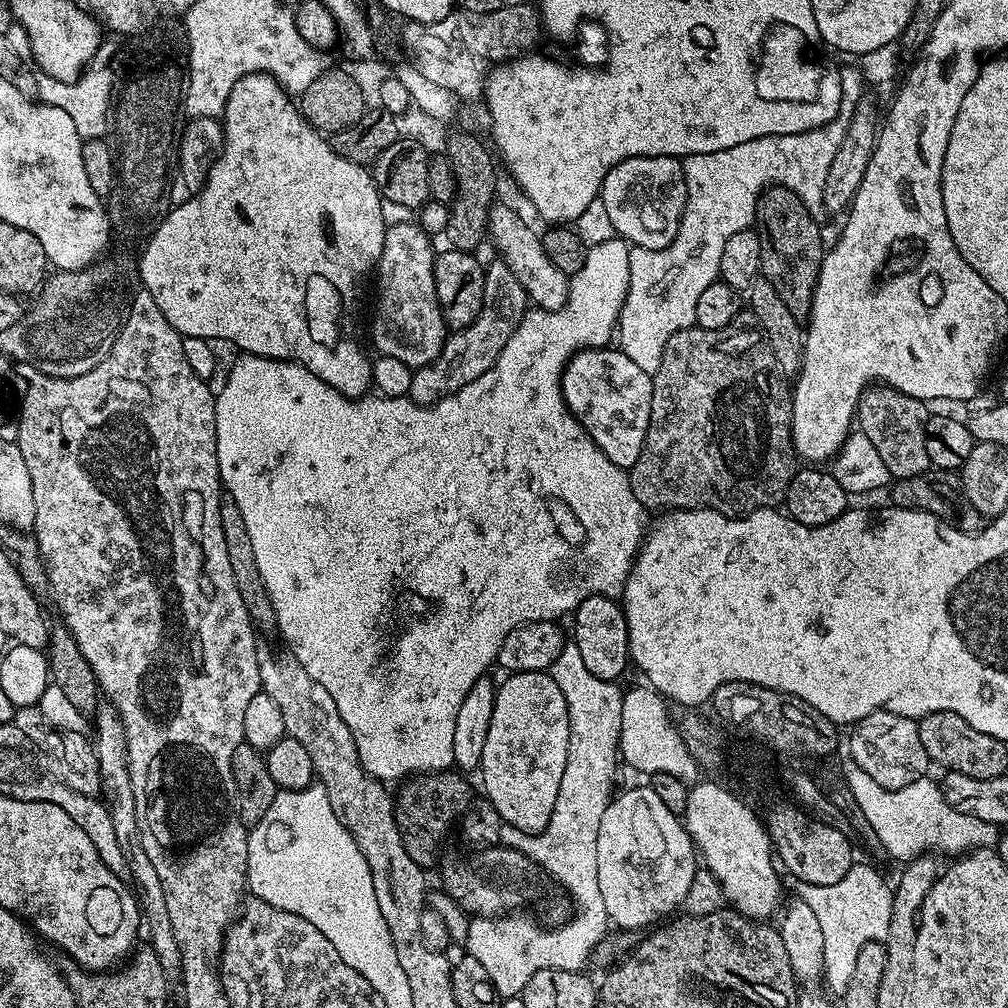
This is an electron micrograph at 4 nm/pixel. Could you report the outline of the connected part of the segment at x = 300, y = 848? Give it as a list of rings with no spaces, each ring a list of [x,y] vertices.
[[[319,782],[297,792],[277,791],[265,816],[249,831],[248,888],[253,897],[272,908],[298,914],[306,918],[306,922],[318,926],[366,982],[375,984],[376,988],[388,988],[386,1002],[400,1002],[402,994],[410,994],[410,982],[406,982],[406,973],[398,963],[386,918],[382,918],[382,910],[378,910],[378,898],[374,898],[370,866],[358,842],[354,842],[346,826],[338,822],[338,814],[334,814],[334,806],[330,806],[330,798]]]

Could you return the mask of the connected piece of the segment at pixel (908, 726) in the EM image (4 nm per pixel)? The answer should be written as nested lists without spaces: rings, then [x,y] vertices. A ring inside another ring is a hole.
[[[886,711],[875,712],[855,725],[851,732],[852,737],[848,740],[848,752],[852,755],[849,756],[851,763],[866,770],[866,774],[870,774],[870,778],[874,778],[874,782],[878,786],[886,789],[901,788],[902,786],[910,786],[910,782],[918,782],[929,775],[930,761],[926,754],[926,746],[922,746],[920,725],[913,717],[899,716]]]

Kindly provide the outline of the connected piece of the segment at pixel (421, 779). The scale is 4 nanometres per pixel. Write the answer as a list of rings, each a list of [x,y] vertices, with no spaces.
[[[456,770],[421,774],[405,783],[401,787],[405,788],[401,790],[400,797],[395,797],[394,807],[398,830],[402,834],[402,846],[406,846],[406,854],[410,854],[420,868],[431,870],[435,866],[448,831],[461,823],[474,801],[472,788],[463,779],[467,780]]]

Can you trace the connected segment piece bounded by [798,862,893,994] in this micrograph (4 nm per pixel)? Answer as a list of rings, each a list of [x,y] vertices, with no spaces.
[[[854,862],[850,870],[846,870],[846,878],[838,878],[830,886],[817,884],[800,884],[798,896],[804,899],[807,905],[812,906],[818,916],[819,928],[823,935],[824,973],[823,983],[828,983],[836,991],[843,994],[850,982],[850,974],[854,974],[854,962],[858,962],[858,950],[869,942],[883,942],[890,925],[891,902],[893,889],[880,877],[879,872],[868,864]]]

